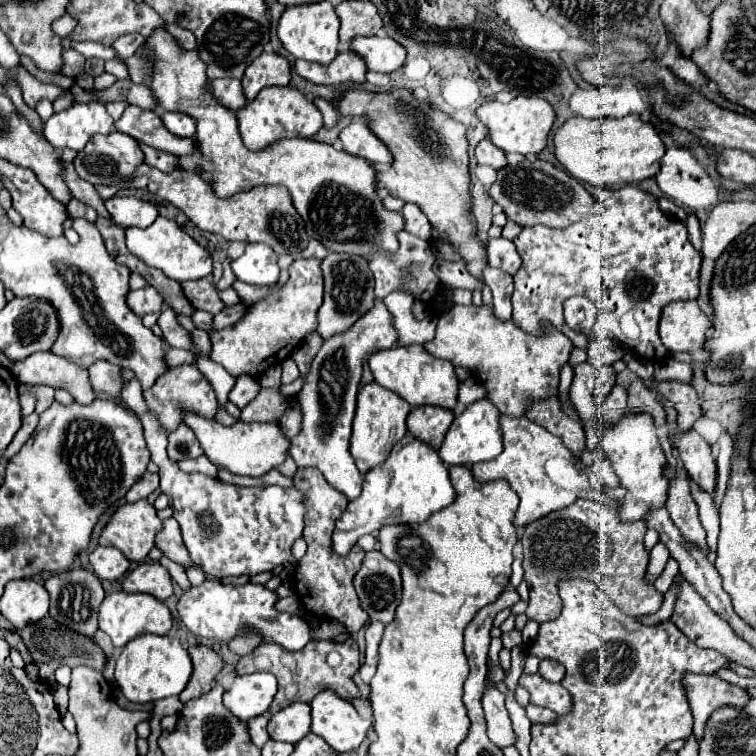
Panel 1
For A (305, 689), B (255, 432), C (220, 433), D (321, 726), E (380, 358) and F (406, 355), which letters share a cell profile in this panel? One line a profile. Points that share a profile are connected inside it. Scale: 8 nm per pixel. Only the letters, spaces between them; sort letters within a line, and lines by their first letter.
A
B C
D
E F

